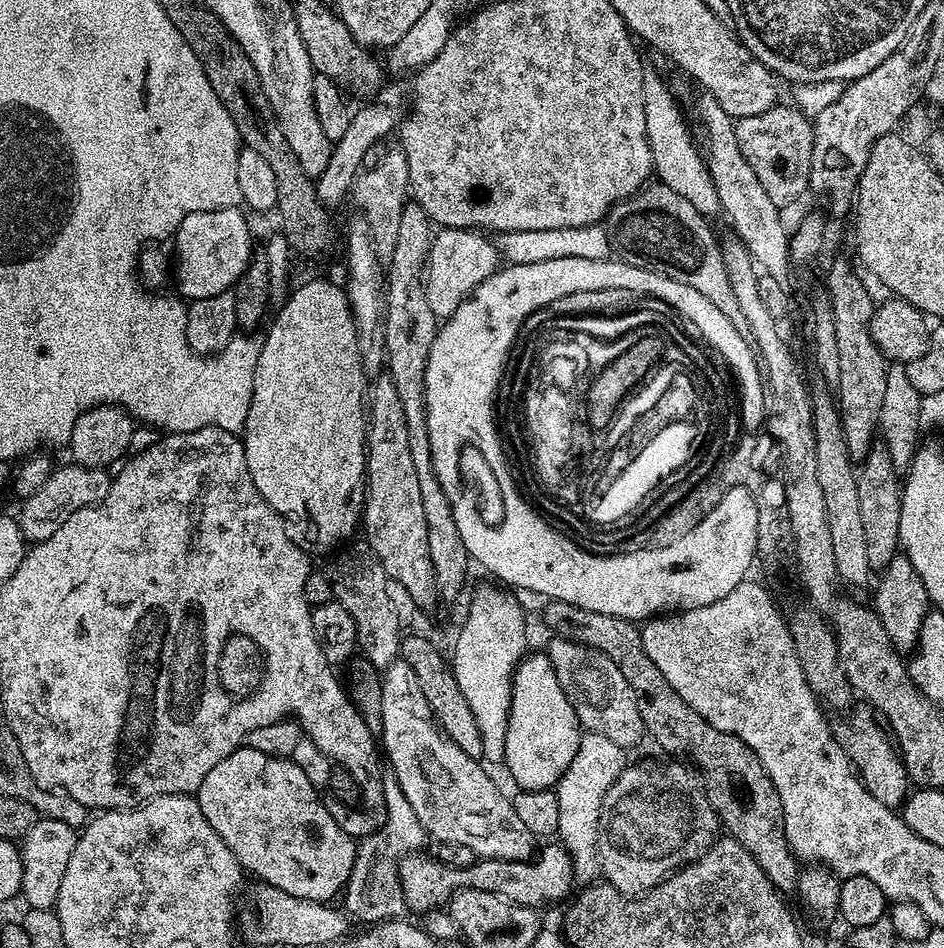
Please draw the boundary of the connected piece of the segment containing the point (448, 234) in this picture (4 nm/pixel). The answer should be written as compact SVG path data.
M440 228L432 237L430 254L428 255L428 266L426 269L426 298L430 298L430 310L434 310L437 318L447 318L458 310L458 306L467 296L474 291L490 274L494 274L498 267L498 253L487 235L476 230L467 228Z

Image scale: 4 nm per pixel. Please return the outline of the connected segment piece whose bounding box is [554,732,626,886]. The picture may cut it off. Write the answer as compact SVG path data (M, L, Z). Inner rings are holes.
M584 732L580 738L578 754L574 762L562 774L554 791L558 798L558 822L560 830L558 840L568 852L573 864L573 878L577 885L587 886L600 876L600 855L598 854L598 826L600 812L606 807L606 790L614 786L618 774L626 766L626 749L618 742L610 742L602 734Z

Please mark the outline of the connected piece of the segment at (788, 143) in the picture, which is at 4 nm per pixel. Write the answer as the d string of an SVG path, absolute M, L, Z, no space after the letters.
M778 102L770 110L753 116L741 116L736 120L738 146L750 162L754 174L758 174L758 182L770 197L770 202L782 210L792 204L810 185L810 158L814 154L813 121L800 112L791 103Z

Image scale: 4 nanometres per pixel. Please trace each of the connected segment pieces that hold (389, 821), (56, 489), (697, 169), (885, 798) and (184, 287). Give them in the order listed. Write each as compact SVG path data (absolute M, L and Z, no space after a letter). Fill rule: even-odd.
M393 787L385 793L386 820L378 830L361 837L357 843L354 865L350 870L350 878L342 889L344 904L342 908L349 917L364 920L373 916L373 921L379 922L392 917L405 915L406 907L403 898L403 887L400 885L398 866L400 860L409 853L419 853L424 843L429 843L430 837L424 827L418 822L410 802L402 794L402 790Z
M67 462L61 466L53 467L49 472L46 482L38 486L30 495L23 497L24 504L18 511L20 529L24 535L25 541L39 542L50 538L70 514L74 514L83 508L89 508L92 504L97 504L106 494L112 485L112 476L102 468L87 468L75 462Z
M652 72L645 73L643 78L643 100L655 177L659 183L669 186L670 190L682 195L682 198L690 202L704 217L712 218L712 215L721 211L721 207L713 180L709 178L707 163L703 160L699 149L697 147L694 149L686 120L674 102L671 92L661 78Z
M852 710L847 713L845 720L835 721L834 735L836 741L842 746L856 769L860 781L866 786L878 802L882 802L887 808L896 810L903 805L910 795L910 781L908 771L900 760L900 754L896 750L895 743L886 731L885 725L871 711L856 712Z
M239 207L209 208L186 214L182 222L177 224L174 233L174 284L176 280L175 291L185 301L214 298L214 294L235 288L238 278L254 255L252 232L248 229L247 218L240 211Z

